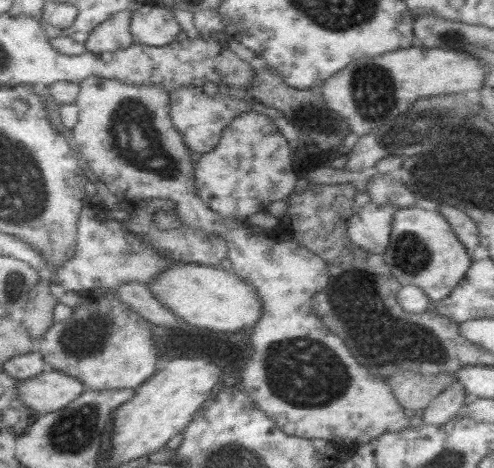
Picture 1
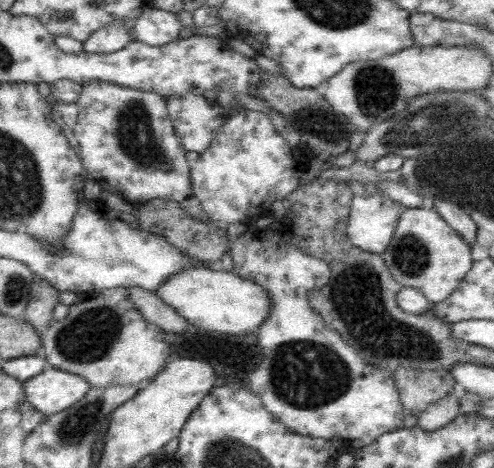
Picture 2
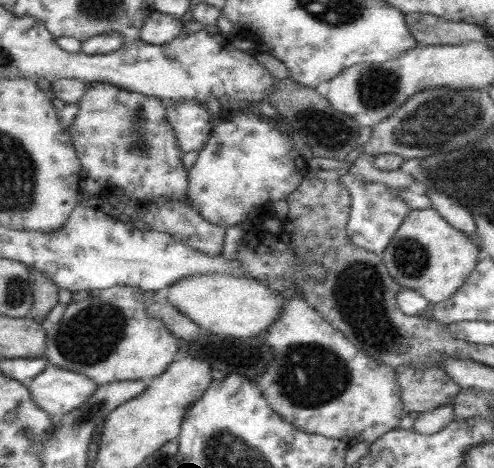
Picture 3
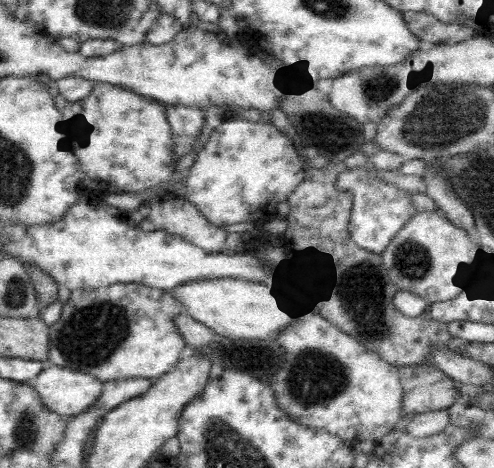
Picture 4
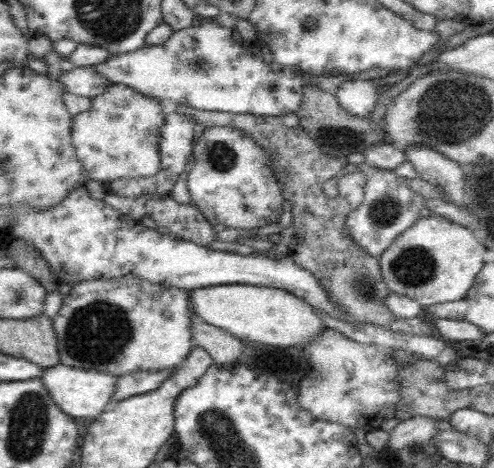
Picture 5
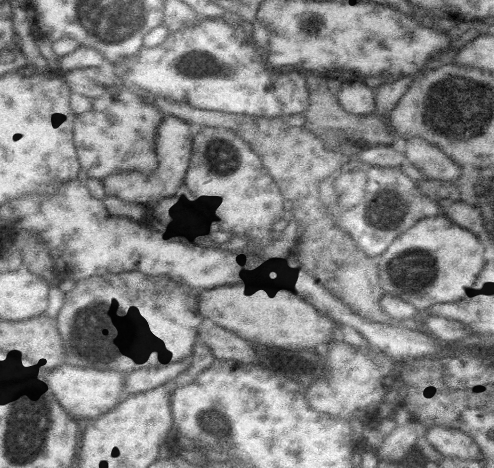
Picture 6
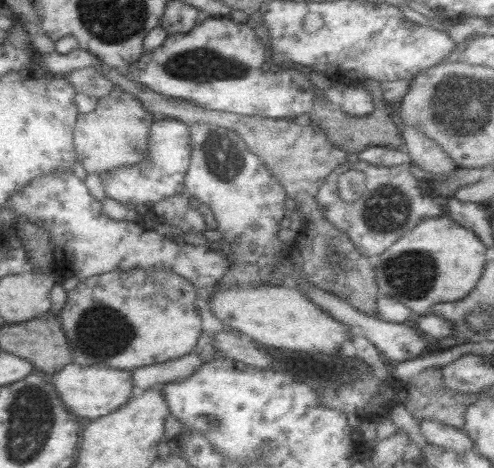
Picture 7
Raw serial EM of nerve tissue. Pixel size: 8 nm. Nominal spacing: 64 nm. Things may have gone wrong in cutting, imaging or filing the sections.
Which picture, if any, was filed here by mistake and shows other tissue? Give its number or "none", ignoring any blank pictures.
none

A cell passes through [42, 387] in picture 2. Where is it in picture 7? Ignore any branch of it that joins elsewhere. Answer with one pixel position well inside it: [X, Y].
[88, 392]

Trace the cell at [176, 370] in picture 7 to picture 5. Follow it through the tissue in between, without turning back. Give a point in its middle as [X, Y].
[134, 384]

